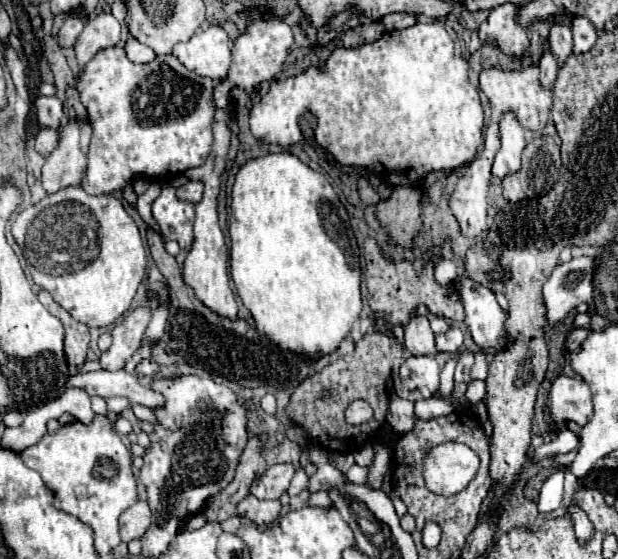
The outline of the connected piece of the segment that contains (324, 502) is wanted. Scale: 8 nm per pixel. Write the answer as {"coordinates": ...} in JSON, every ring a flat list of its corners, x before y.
{"coordinates":[[319,491,319,493,313,493,309,495,309,499,305,501,305,505,313,505,313,507,331,507,331,499,325,491]]}

